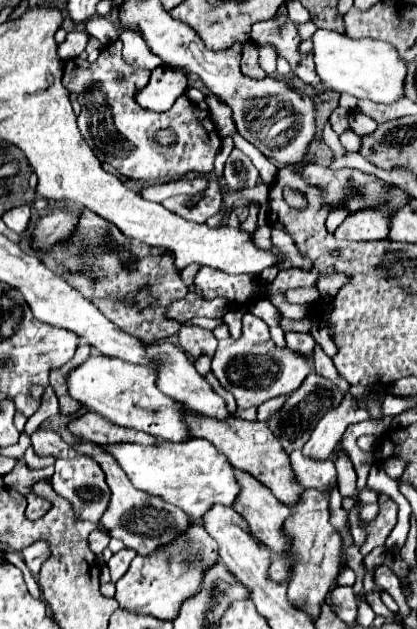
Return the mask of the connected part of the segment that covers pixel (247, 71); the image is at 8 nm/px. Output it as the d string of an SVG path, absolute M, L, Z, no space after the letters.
M247 46L247 48L243 50L241 72L243 72L245 76L251 76L251 78L263 78L263 76L267 76L267 74L261 70L259 62L257 62L257 46Z

